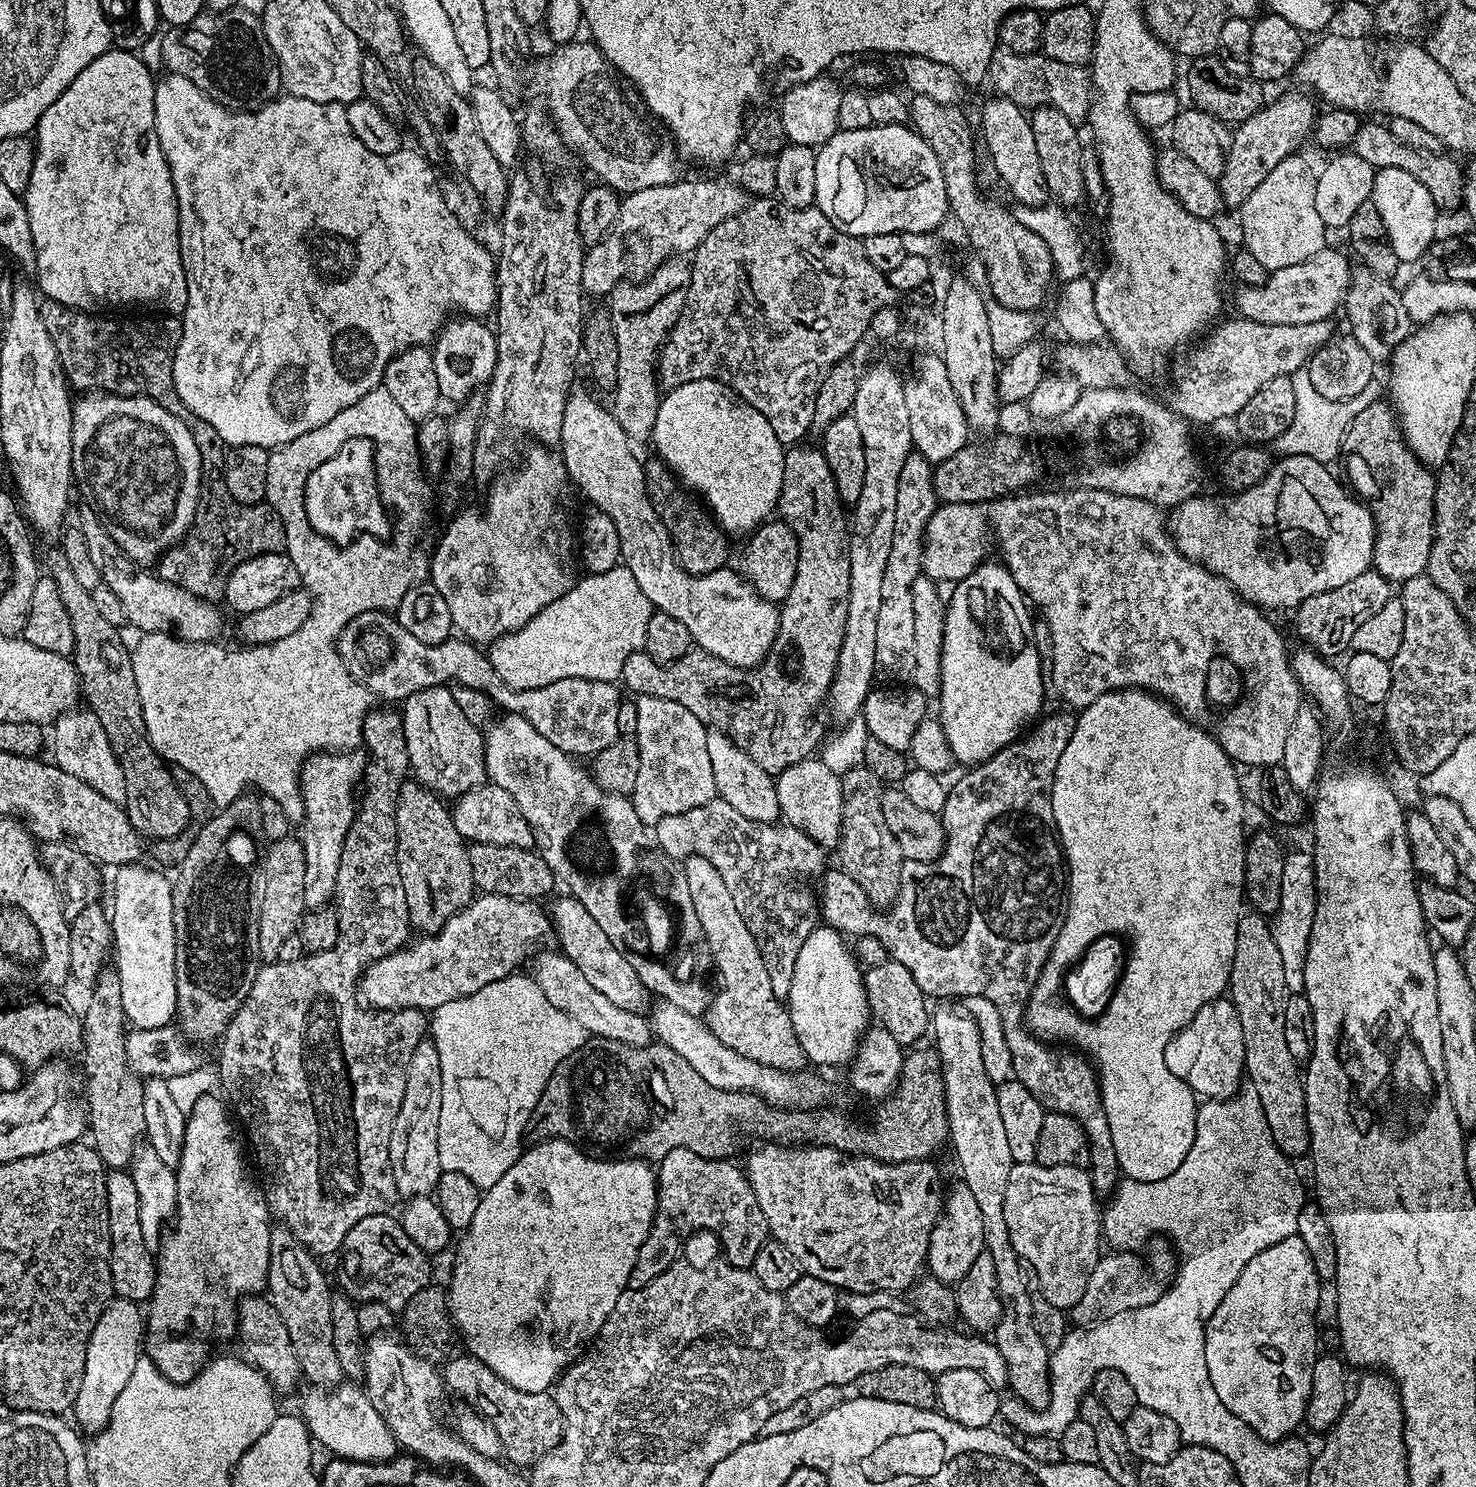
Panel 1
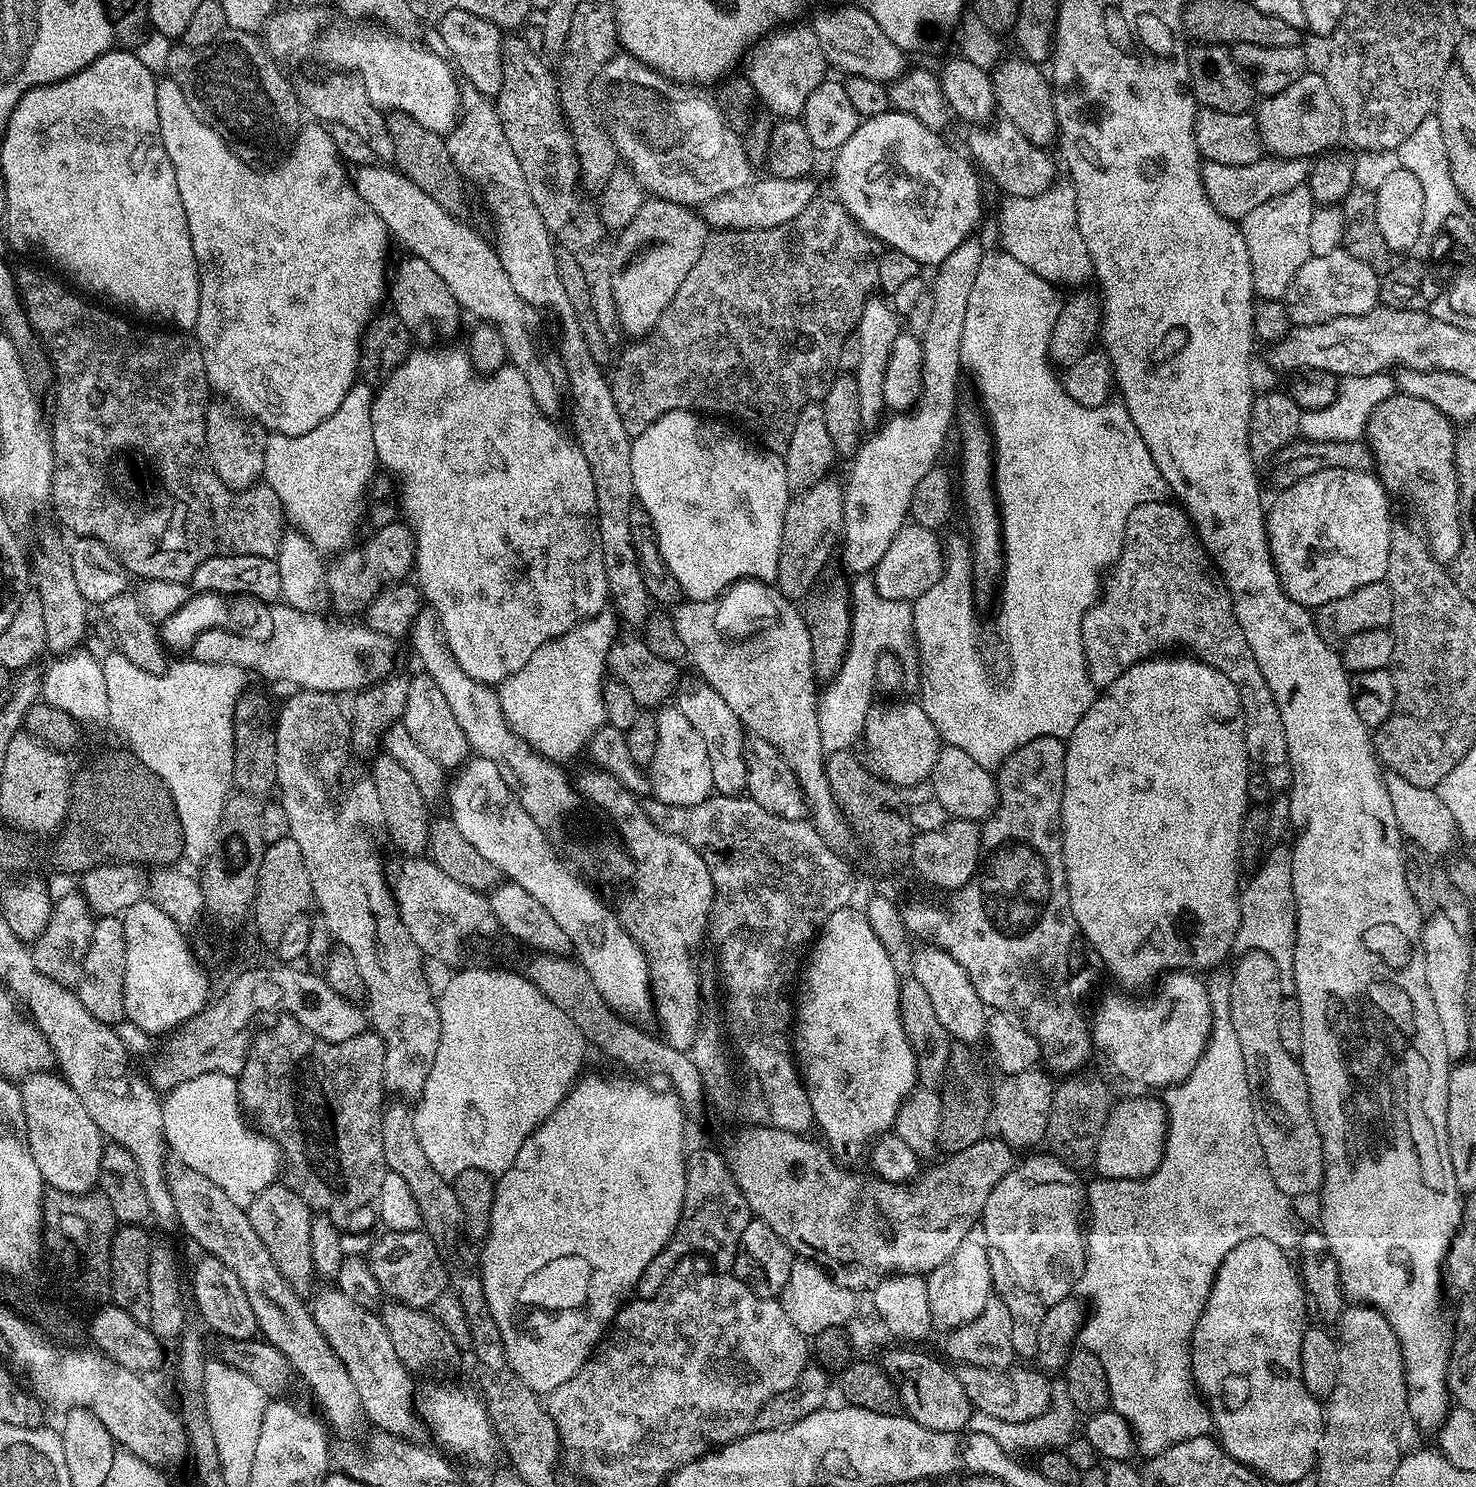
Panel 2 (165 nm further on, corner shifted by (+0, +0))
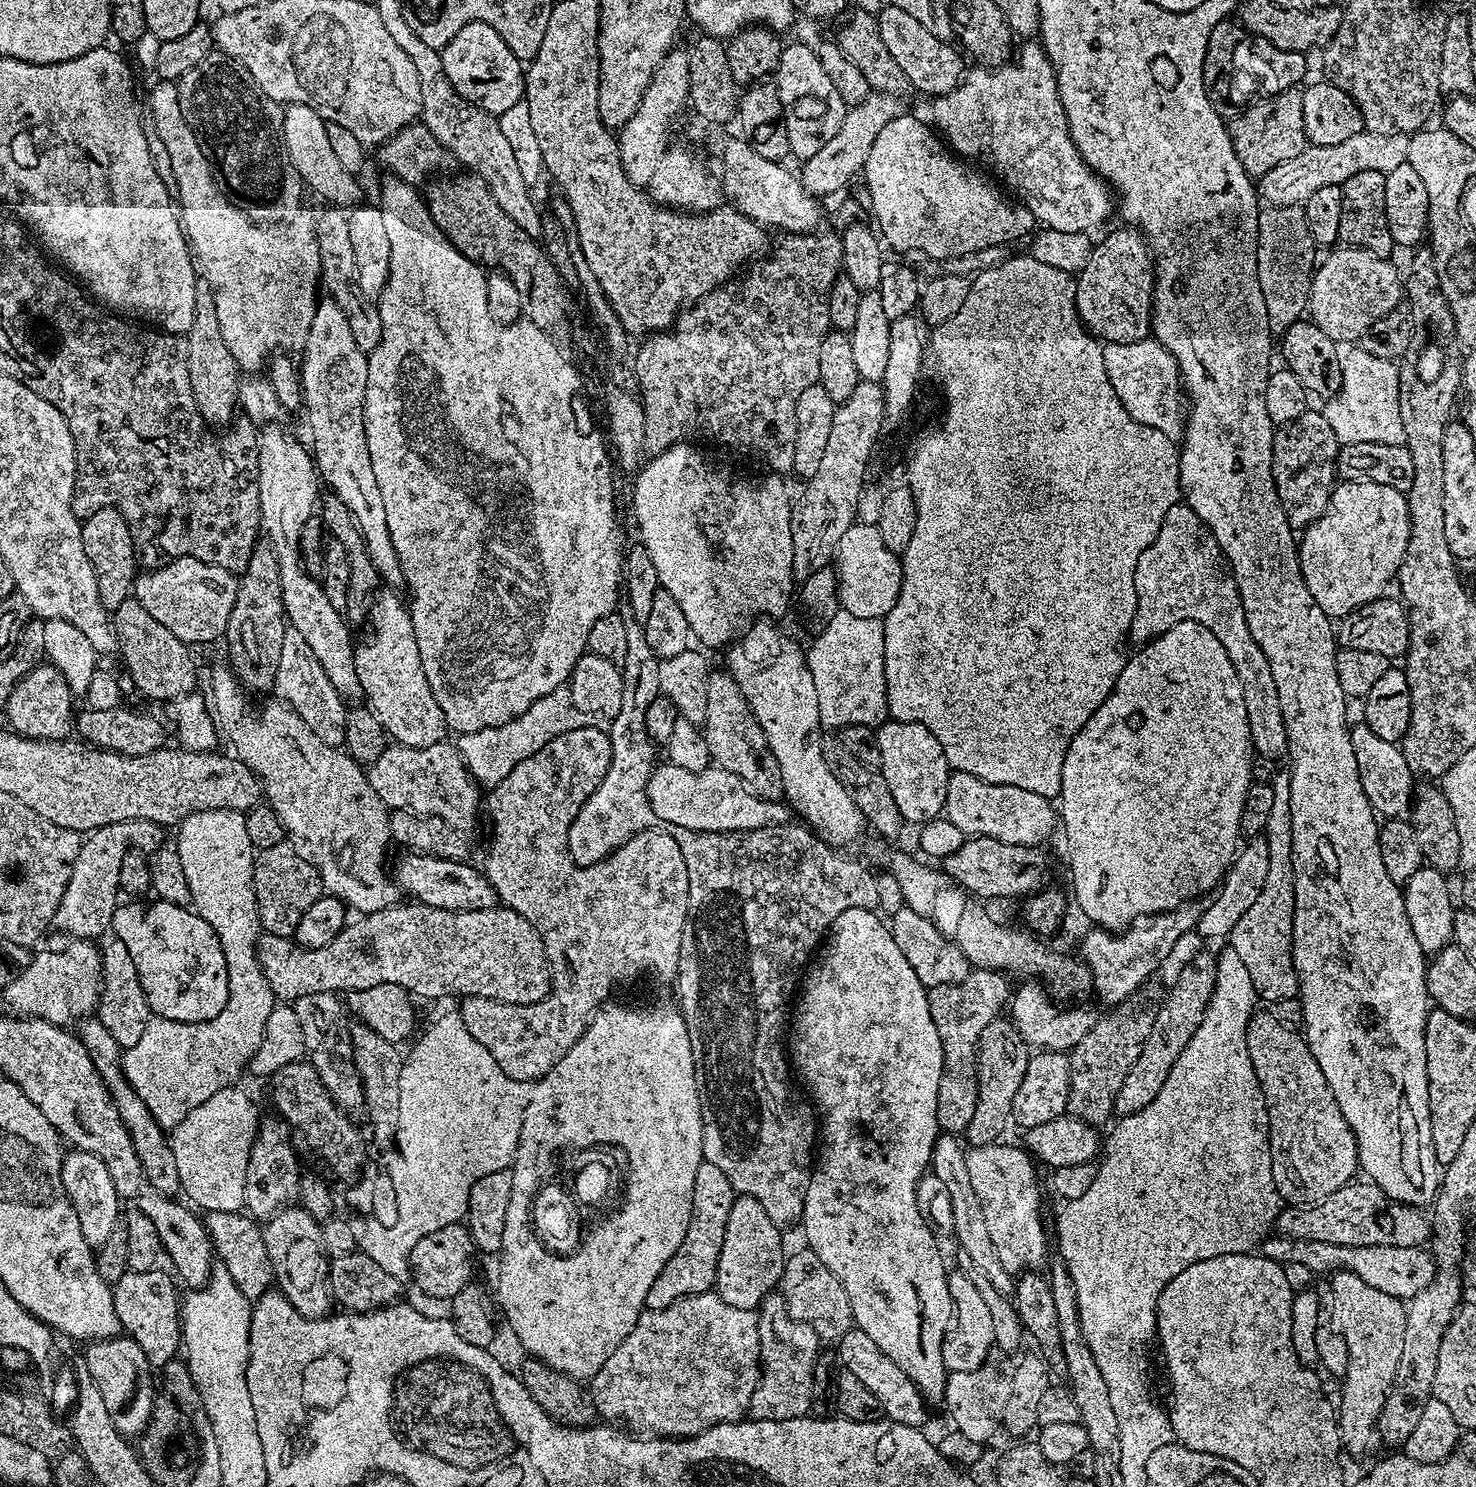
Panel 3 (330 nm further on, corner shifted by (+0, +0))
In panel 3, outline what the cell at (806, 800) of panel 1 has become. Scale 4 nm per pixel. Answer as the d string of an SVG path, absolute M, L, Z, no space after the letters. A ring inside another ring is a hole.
M713 671L706 686L706 714L702 725L711 763L738 774L756 795L764 800L780 800L784 794L778 762L768 748L762 726L754 723L752 711L734 678L727 671Z

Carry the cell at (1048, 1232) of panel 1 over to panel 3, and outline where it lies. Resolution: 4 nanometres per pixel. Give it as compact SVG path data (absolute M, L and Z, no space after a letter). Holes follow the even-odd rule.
M1004 1143L969 1147L964 1154L966 1174L970 1174L970 1186L974 1186L978 1206L982 1206L982 1214L986 1217L986 1231L994 1241L994 1250L998 1250L998 1262L1002 1262L1005 1270L1013 1274L1040 1270L1045 1267L1044 1255L1047 1254L1048 1248L1044 1245L1044 1236L1040 1233L1040 1220L1036 1217L1036 1172L1032 1169L1034 1164L1023 1147L1011 1148Z

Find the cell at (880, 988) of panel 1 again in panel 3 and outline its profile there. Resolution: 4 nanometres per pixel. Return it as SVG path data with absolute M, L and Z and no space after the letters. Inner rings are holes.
M972 968L960 984L933 984L928 988L930 1002L930 1018L934 1018L934 1026L938 1030L938 1038L942 1038L944 1051L944 1069L942 1082L938 1082L938 1126L944 1134L963 1134L970 1126L970 1117L974 1115L974 1106L978 1106L978 1074L976 1073L976 1047L978 1038L982 1038L982 1030L990 1026L992 1020L1001 1015L1000 1007L1010 1000L1009 977L1003 972L995 972L989 968Z

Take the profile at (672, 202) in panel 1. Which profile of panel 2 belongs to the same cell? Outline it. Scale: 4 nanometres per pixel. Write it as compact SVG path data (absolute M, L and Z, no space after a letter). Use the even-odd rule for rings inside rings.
M769 175L767 179L757 179L755 183L741 191L719 196L703 204L704 223L712 230L773 228L782 226L782 222L790 222L790 218L798 218L798 214L802 214L802 210L806 210L806 206L810 206L810 202L817 199L816 184L808 176L778 178Z

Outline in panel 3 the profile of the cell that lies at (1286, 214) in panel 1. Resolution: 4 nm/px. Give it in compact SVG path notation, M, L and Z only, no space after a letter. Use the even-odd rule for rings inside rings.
M1265 207L1258 218L1258 282L1266 300L1266 318L1274 334L1283 334L1305 315L1308 288L1312 285L1315 262L1314 241L1303 207Z

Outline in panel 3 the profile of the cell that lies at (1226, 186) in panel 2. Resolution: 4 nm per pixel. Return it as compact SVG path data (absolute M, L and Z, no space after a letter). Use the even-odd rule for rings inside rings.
M1367 130L1338 142L1338 146L1305 146L1302 154L1266 170L1258 177L1258 195L1269 208L1295 208L1302 206L1322 186L1341 185L1346 178L1354 178L1358 170L1378 170L1387 174L1408 162L1408 137L1402 134L1374 134Z

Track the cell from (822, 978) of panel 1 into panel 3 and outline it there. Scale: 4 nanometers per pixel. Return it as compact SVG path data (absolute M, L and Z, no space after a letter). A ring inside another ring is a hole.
M847 908L842 910L842 914L838 914L838 918L834 918L818 955L811 961L810 967L799 981L794 1011L790 1016L790 1064L795 1075L804 1079L803 1087L806 1092L808 1087L807 1095L822 1117L822 1143L814 1160L810 1186L806 1190L802 1229L804 1228L804 1236L808 1239L805 1240L807 1247L811 1248L814 1254L818 1254L826 1270L830 1270L830 1274L834 1274L838 1282L842 1282L842 1290L846 1290L846 1298L850 1298L855 1327L862 1329L869 1336L870 1342L874 1342L874 1346L878 1346L878 1350L882 1350L882 1354L886 1354L886 1358L890 1358L890 1362L894 1362L894 1366L904 1372L906 1379L916 1387L917 1393L925 1401L940 1402L944 1398L946 1379L946 1369L942 1362L942 1342L944 1331L952 1319L952 1299L944 1260L940 1257L939 1246L936 1245L937 1237L918 1210L916 1190L918 1182L931 1165L932 1147L936 1144L937 1136L941 1135L936 1115L938 1082L942 1082L944 1069L944 1051L942 1038L938 1038L938 1030L934 1026L934 1018L930 1018L928 988L920 981L918 974L914 974L914 969L911 968L910 962L906 962L902 950L898 950L898 942L894 942L891 927L885 921L883 924L879 918L881 919L871 908Z

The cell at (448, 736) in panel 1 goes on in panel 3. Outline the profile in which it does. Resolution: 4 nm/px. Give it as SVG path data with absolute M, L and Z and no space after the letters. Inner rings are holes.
M384 591L372 601L372 633L361 644L359 641L355 645L354 666L358 670L358 680L362 682L363 699L395 743L411 748L434 746L445 739L446 725L442 710L438 702L434 702L434 694L422 670L422 658L414 638L412 613L405 601L403 604L396 597L399 595L395 591Z

